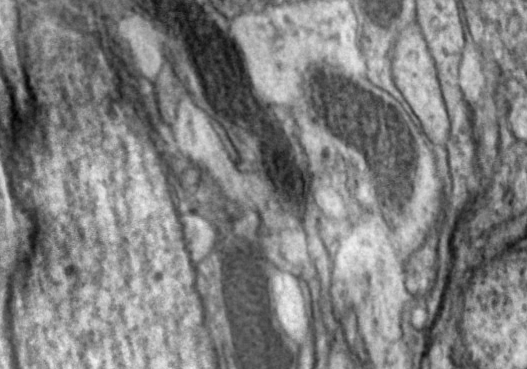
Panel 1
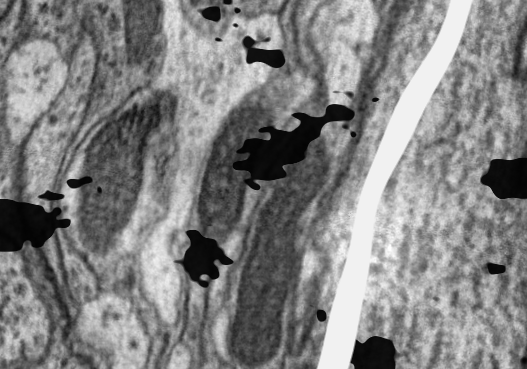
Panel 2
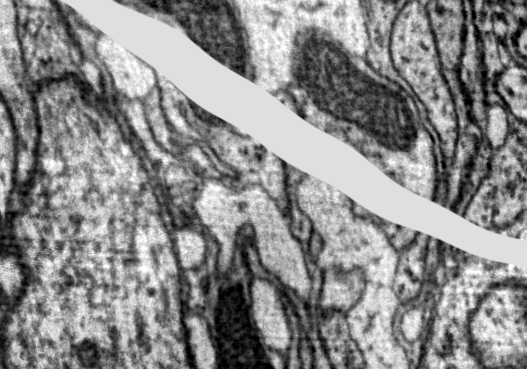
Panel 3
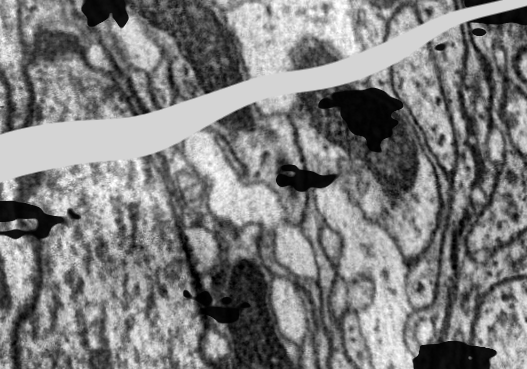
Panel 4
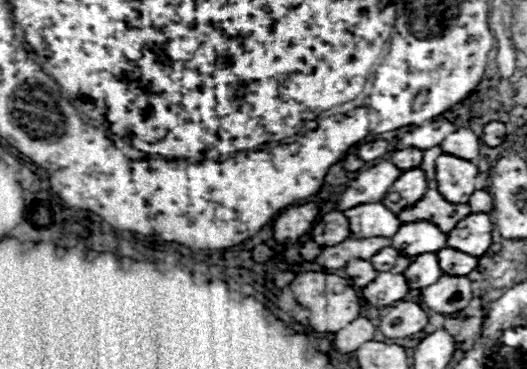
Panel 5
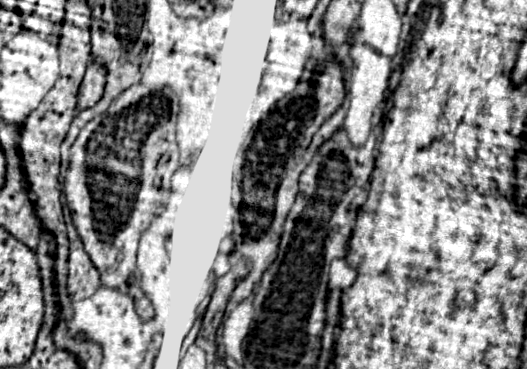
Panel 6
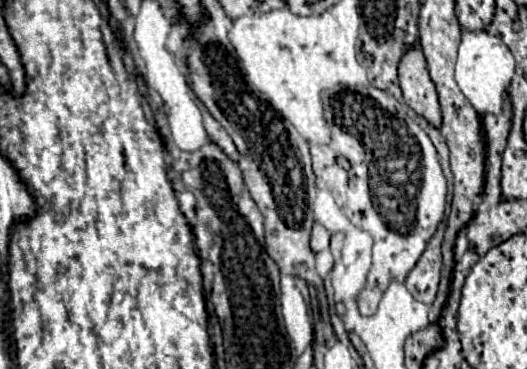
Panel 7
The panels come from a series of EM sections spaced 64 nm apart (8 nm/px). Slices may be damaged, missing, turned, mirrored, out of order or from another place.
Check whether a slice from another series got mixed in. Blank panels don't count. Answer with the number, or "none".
5

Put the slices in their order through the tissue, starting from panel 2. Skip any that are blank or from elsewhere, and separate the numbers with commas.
2, 6, 7, 1, 4, 3

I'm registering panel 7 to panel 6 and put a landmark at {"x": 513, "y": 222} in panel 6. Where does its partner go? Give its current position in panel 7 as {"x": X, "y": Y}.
{"x": 36, "y": 217}

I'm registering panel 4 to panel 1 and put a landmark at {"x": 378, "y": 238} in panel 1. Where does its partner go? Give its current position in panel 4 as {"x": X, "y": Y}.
{"x": 382, "y": 249}

